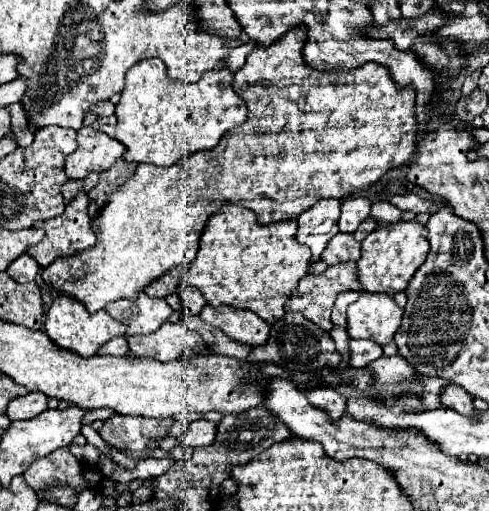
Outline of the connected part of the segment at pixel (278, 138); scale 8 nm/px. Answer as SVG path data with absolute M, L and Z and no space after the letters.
M295 28L291 30L291 34L285 34L279 42L271 44L271 46L257 46L249 56L247 62L241 70L235 72L233 78L233 90L243 98L243 102L247 102L247 122L243 122L243 126L239 126L239 130L231 130L231 134L225 134L223 140L213 148L213 150L203 150L203 152L195 152L193 156L167 166L167 168L159 168L153 164L139 164L137 172L129 178L127 184L123 184L111 198L109 202L103 206L103 210L99 212L99 216L93 220L93 232L97 236L97 244L85 252L79 252L75 256L69 258L59 258L53 264L49 264L47 268L43 268L41 278L59 294L71 296L75 300L79 300L91 314L105 308L105 304L113 302L113 300L121 300L121 298L131 298L135 300L137 294L149 286L153 280L157 280L159 276L163 276L165 272L169 272L173 266L179 264L189 264L195 260L195 254L199 250L199 236L207 224L207 220L225 204L239 204L243 208L249 208L251 212L255 212L257 222L261 226L273 224L273 222L281 222L281 220L291 220L297 218L299 214L303 214L305 210L309 210L313 204L317 204L323 198L347 198L359 190L365 190L373 184L377 184L381 180L383 174L387 174L393 168L399 168L403 164L407 164L411 160L411 156L415 154L415 146L417 146L417 122L415 122L415 90L411 88L403 88L397 90L389 70L385 66L377 66L375 62L367 62L365 66L359 66L355 70L337 70L337 72L317 72L313 68L309 68L303 62L303 38L305 32L303 28Z

